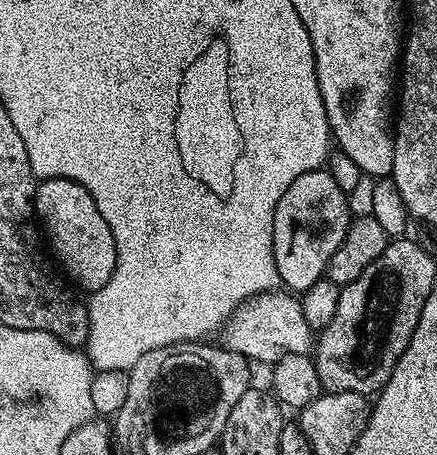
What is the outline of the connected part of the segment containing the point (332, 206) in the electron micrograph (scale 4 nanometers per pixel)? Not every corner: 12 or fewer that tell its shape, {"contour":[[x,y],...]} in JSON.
{"contour":[[327,168],[285,188],[271,255],[288,291],[326,275],[353,221]]}

